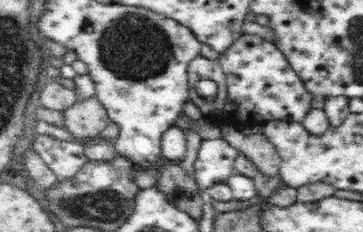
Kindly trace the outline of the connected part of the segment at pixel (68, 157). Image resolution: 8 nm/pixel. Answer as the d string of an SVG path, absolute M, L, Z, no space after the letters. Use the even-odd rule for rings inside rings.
M35 135L34 152L44 159L62 180L73 179L86 164L90 163L80 142L64 142L53 136Z

